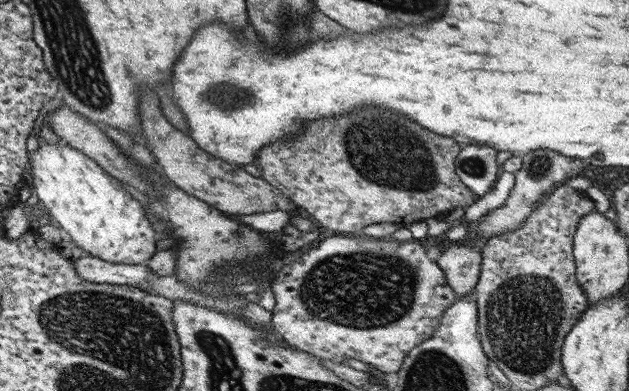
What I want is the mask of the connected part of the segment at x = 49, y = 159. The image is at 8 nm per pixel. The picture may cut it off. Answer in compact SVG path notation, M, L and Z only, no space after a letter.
M42 139L38 149L29 152L27 167L33 175L33 187L50 214L61 227L61 231L85 253L94 258L112 264L146 264L155 255L156 237L150 223L145 218L145 211L116 177L106 173L96 161L92 161L82 151L70 147L66 141L48 144Z

